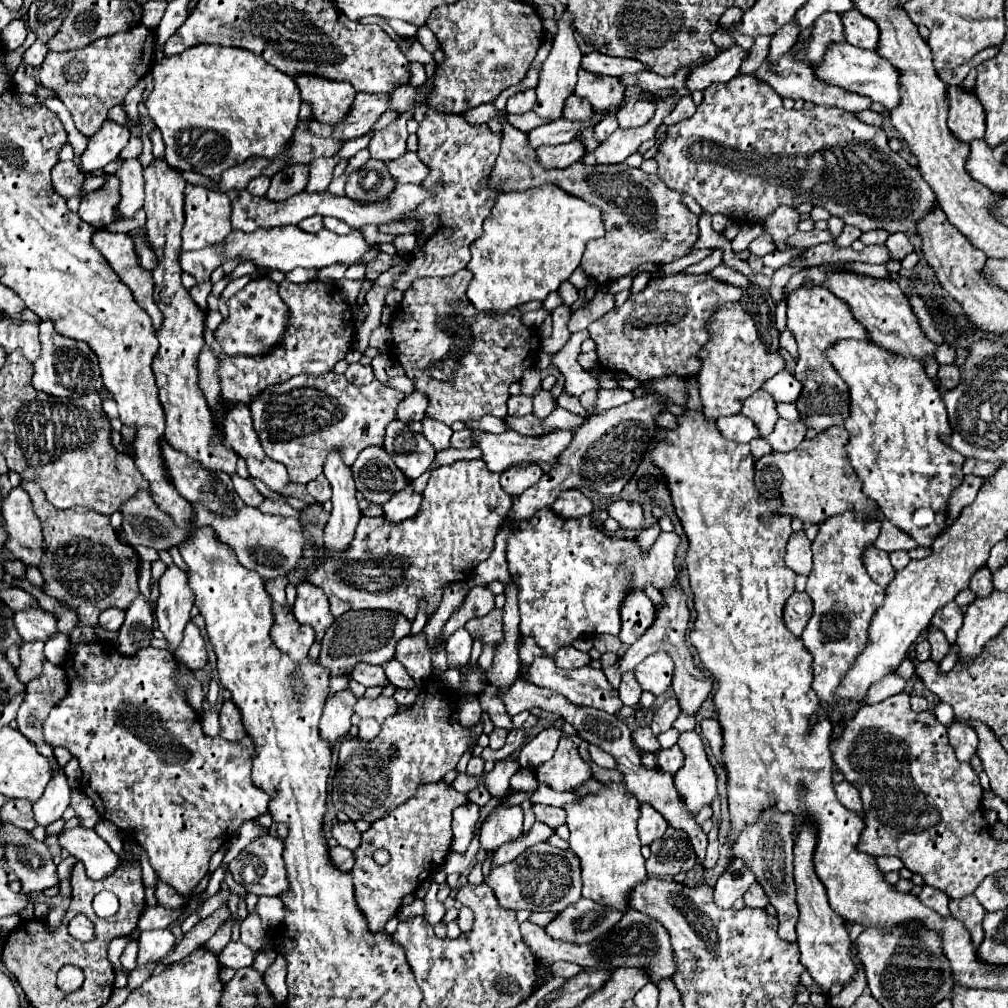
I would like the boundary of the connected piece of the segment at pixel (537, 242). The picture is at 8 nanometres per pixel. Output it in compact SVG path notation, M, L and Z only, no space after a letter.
M553 184L543 188L533 188L525 192L503 192L499 194L491 216L483 222L483 234L471 244L471 260L467 270L473 274L473 280L467 288L467 298L479 312L505 314L511 308L517 308L531 300L545 300L549 292L555 292L563 280L567 280L573 270L579 266L589 240L601 238L605 234L601 210L593 204L587 204L581 198L575 198Z

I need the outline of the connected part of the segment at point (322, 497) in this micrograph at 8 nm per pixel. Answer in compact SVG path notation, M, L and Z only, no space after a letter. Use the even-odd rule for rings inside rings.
M321 474L315 480L311 480L311 484L307 484L307 492L319 502L325 504L327 500L331 500L331 488L327 484L327 478Z

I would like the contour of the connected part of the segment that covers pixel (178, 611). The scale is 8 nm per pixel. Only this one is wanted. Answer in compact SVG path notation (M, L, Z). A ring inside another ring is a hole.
M175 564L165 570L159 582L159 592L155 618L167 640L169 652L175 652L183 640L183 628L191 620L189 610L193 608L195 596L187 584L187 574Z

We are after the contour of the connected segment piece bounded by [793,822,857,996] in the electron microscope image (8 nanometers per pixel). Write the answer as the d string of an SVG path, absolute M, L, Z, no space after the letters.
M811 822L803 824L803 828L799 828L795 848L793 848L793 866L795 866L793 878L797 886L797 908L799 908L799 920L797 920L795 930L797 930L799 952L801 952L801 964L807 968L813 982L821 988L823 996L829 996L829 986L835 982L841 982L845 986L853 978L857 968L849 956L851 940L849 940L845 922L843 918L839 918L835 910L831 910L823 882L819 880L813 868L815 836L817 836L815 826Z

